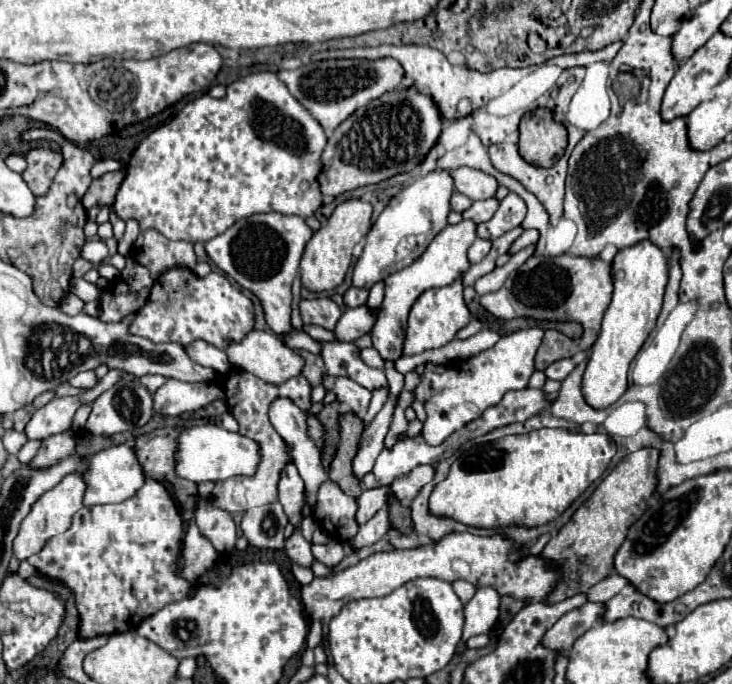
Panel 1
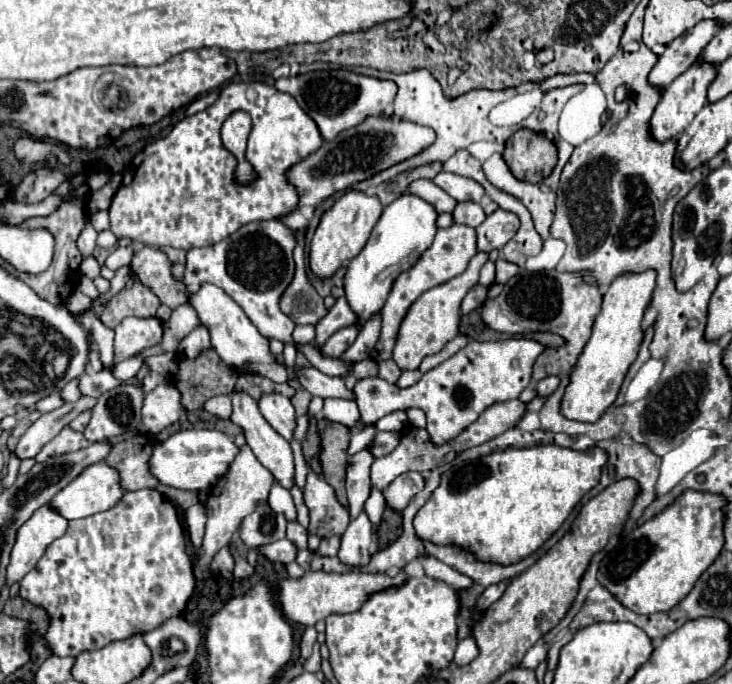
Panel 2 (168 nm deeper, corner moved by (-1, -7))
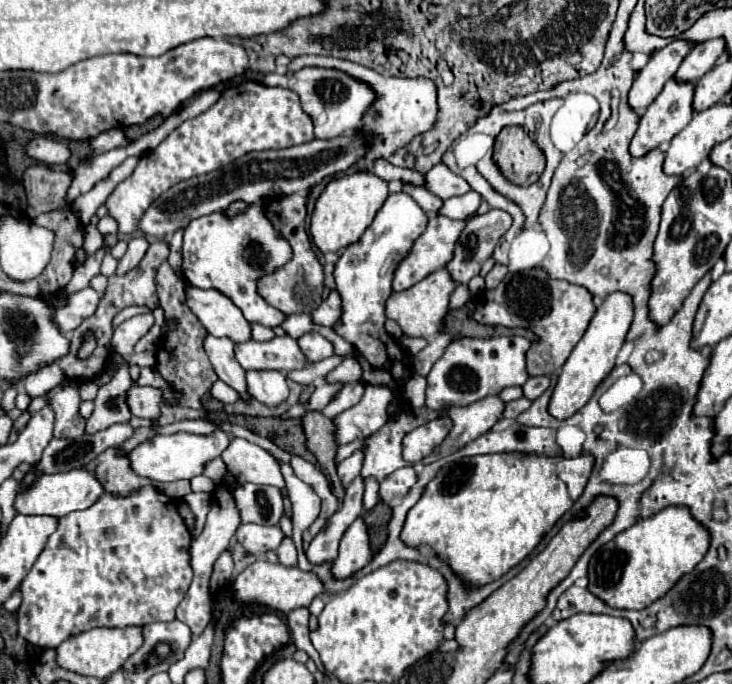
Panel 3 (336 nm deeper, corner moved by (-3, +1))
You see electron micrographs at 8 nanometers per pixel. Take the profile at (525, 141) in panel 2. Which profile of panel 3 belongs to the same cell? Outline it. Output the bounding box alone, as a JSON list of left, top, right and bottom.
[492,126,546,186]

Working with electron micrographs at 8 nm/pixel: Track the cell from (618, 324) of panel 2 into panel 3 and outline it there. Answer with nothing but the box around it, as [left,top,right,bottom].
[548,292,634,420]

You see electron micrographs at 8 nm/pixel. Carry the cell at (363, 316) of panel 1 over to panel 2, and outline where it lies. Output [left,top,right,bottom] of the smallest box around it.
[320,324,358,358]

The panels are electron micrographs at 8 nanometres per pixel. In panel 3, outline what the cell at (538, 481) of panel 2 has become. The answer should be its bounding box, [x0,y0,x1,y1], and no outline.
[400,454,594,588]

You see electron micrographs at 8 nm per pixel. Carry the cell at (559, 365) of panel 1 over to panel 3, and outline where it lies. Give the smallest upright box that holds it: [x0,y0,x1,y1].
[522,376,550,400]

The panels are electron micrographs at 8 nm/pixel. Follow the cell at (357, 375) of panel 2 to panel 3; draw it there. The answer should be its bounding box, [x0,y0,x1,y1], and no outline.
[308,382,340,410]

